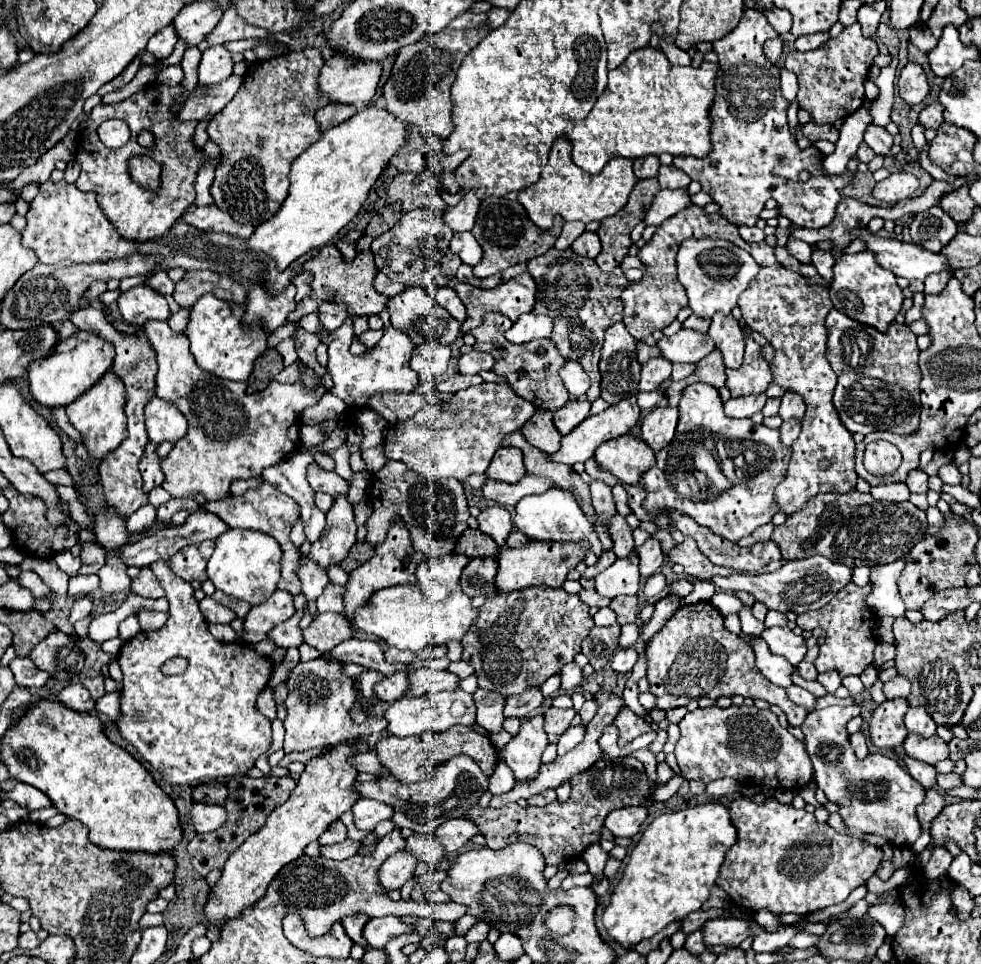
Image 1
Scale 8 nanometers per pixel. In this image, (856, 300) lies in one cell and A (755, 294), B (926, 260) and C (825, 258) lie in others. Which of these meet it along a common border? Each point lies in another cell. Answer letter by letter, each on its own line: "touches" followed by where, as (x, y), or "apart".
A: touches (830, 297)
B: touches (880, 264)
C: touches (833, 273)

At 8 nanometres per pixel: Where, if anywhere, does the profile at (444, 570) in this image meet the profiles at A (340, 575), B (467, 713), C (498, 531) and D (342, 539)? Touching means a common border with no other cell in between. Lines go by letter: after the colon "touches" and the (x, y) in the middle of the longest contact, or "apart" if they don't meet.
A: apart
B: apart
C: apart
D: apart

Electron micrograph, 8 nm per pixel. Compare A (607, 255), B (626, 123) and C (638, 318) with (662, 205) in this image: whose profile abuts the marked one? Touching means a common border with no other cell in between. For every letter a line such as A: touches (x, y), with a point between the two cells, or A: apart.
A: touches (650, 205)
B: apart
C: touches (674, 214)

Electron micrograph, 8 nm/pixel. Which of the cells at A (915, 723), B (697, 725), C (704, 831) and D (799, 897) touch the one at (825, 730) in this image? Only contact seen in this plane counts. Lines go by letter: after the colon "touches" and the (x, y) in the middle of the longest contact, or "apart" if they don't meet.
A: apart
B: touches (810, 760)
C: apart
D: touches (856, 837)

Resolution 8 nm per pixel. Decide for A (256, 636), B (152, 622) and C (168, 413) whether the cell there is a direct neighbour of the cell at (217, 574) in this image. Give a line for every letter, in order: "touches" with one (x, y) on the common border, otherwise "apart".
A: touches (265, 599)
B: apart
C: apart

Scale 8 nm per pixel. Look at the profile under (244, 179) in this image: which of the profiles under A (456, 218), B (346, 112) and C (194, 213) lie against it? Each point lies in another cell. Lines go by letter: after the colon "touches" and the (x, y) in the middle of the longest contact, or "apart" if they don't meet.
A: apart
B: touches (314, 116)
C: touches (232, 217)

